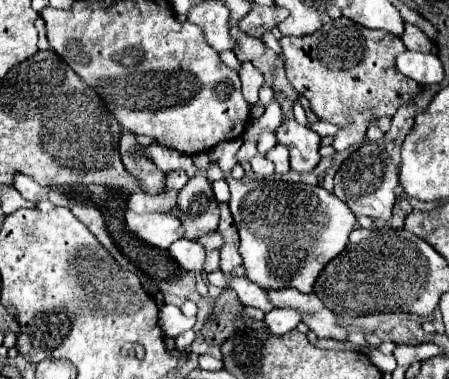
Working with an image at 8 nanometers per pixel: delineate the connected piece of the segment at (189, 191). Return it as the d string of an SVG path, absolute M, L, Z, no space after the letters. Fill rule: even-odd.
M196 154L194 164L198 166L200 174L188 180L178 196L178 210L182 212L180 222L186 240L198 240L204 236L204 232L214 232L218 228L218 202L212 186L204 178L204 170L210 164L208 154Z

